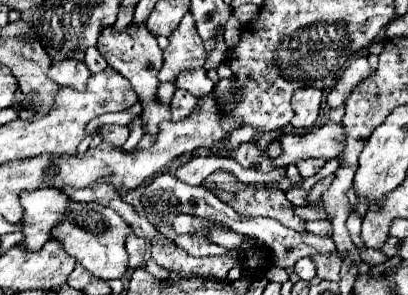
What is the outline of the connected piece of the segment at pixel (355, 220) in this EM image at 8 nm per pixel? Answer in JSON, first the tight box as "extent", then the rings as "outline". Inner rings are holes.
{"extent":[346,211,364,249],"outline":[[[353,211],[348,216],[347,221],[346,221],[346,227],[347,227],[347,229],[349,229],[351,239],[358,249],[360,249],[360,248],[362,248],[362,246],[364,246],[364,244],[360,238],[361,223],[362,223],[362,219],[356,211]]]}

